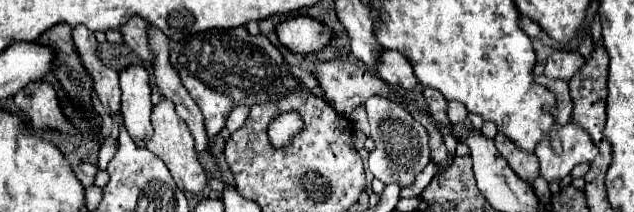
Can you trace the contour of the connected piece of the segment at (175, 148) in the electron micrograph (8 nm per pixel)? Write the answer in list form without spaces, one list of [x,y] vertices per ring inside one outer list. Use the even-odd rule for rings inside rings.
[[[161,97],[161,101],[157,105],[153,105],[151,125],[153,125],[153,135],[149,139],[145,139],[145,147],[167,165],[167,169],[171,171],[171,177],[175,179],[175,183],[181,191],[201,193],[205,187],[205,181],[207,181],[205,171],[197,159],[197,151],[193,147],[193,135],[191,135],[187,123],[177,115],[175,103],[171,103],[171,99]]]

